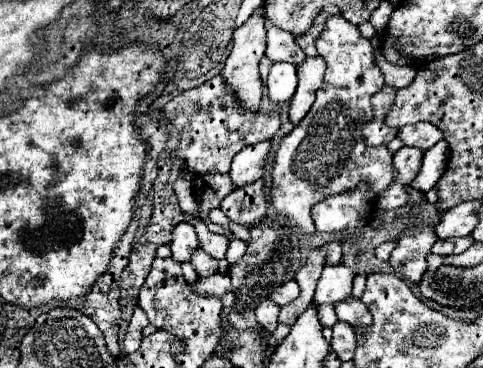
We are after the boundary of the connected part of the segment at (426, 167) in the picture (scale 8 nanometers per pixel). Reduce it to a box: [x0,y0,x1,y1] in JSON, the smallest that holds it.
[412,140,450,192]

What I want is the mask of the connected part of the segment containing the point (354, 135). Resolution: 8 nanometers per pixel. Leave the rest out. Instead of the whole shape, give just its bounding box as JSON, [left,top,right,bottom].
[270,16,394,236]

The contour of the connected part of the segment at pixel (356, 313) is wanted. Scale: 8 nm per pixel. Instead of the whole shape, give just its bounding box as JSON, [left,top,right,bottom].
[334,296,372,326]

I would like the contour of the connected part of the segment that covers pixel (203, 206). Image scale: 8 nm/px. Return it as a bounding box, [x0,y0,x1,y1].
[194,172,234,236]

